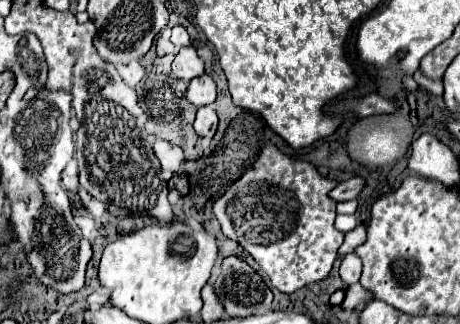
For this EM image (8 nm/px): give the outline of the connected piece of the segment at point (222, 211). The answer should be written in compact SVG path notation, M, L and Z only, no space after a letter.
M284 153L270 157L262 155L222 197L216 199L214 215L222 225L222 233L238 241L254 257L254 261L270 277L272 285L282 293L292 293L300 287L322 281L330 273L338 247L344 241L344 233L334 227L336 201L328 195L336 185L336 179L324 177L312 163L294 161Z

